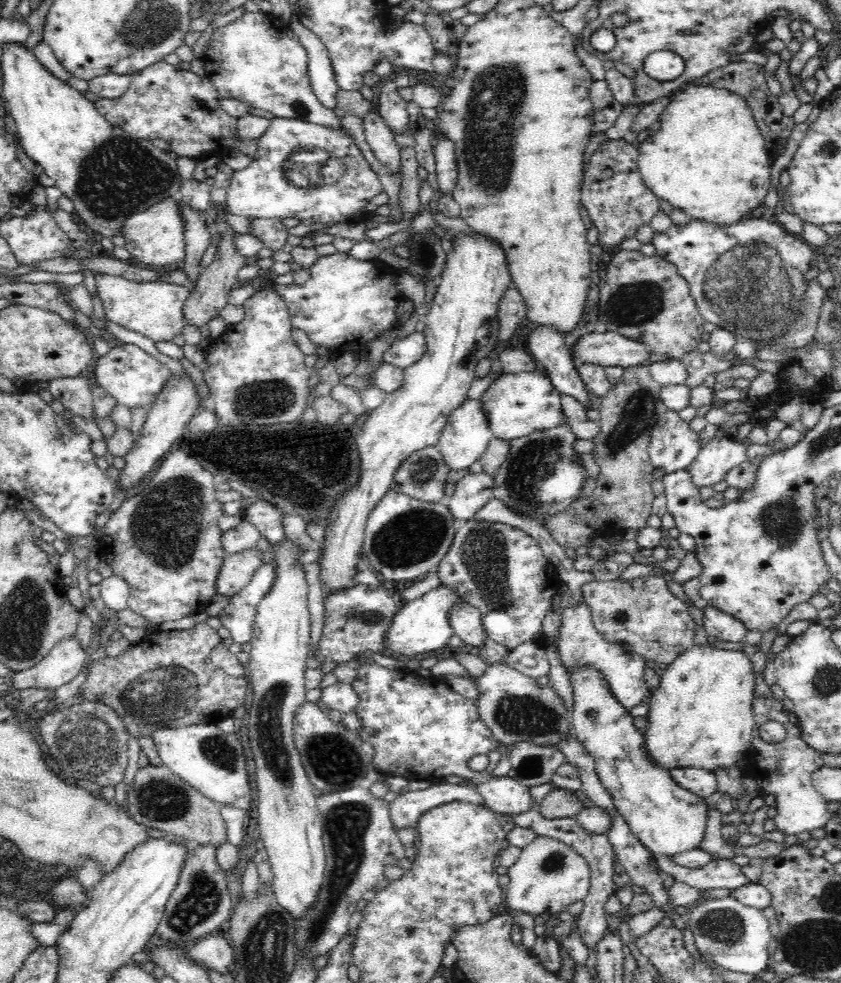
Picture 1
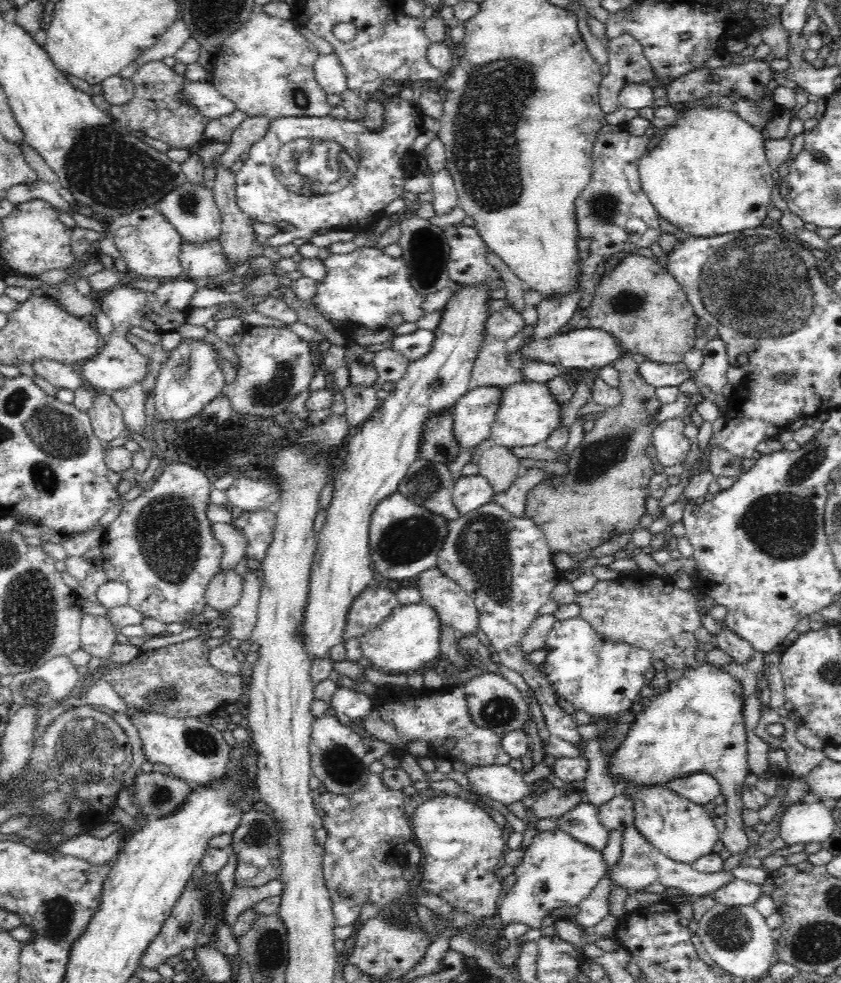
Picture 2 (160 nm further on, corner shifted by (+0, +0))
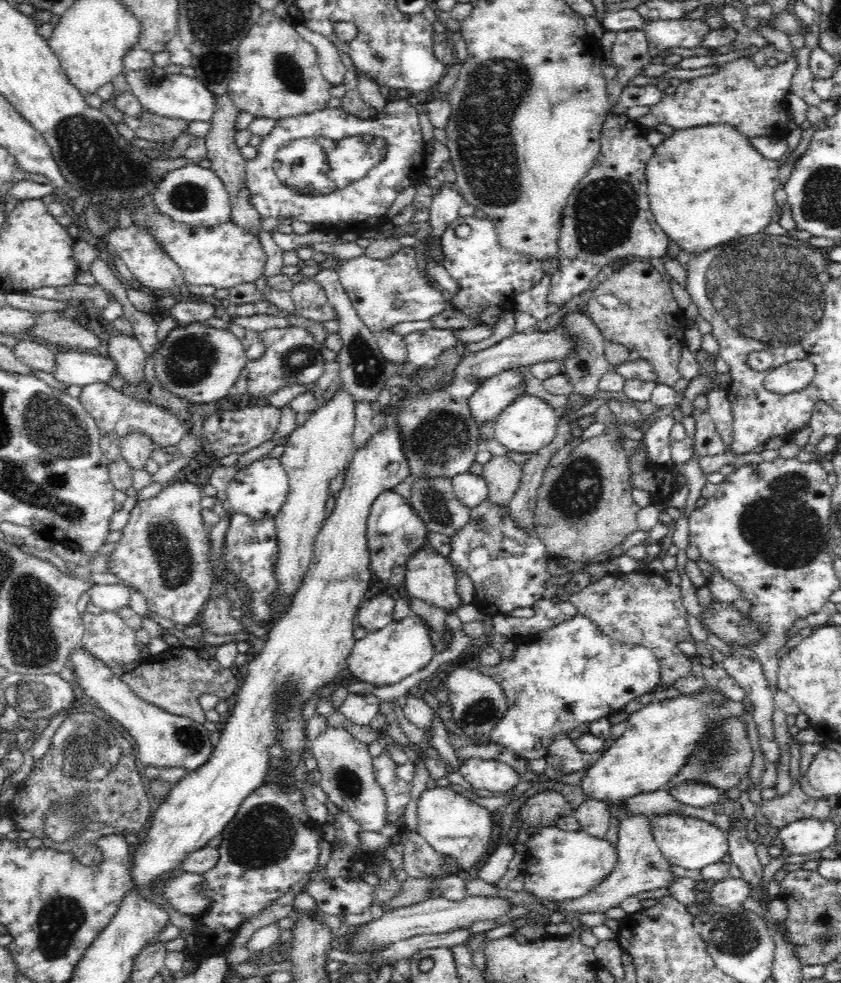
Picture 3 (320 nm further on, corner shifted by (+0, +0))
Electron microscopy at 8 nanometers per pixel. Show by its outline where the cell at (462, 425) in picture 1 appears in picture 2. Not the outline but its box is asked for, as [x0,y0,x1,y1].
[453,386,502,452]

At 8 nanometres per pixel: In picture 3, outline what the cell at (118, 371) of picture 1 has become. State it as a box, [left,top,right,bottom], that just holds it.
[54,354,119,387]

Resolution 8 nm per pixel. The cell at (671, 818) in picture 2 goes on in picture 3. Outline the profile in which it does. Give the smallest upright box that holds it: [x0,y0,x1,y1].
[649,811,728,871]

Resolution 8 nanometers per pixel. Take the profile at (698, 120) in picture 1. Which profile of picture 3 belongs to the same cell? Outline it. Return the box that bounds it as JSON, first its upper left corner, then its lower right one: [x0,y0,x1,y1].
[646,123,783,256]

